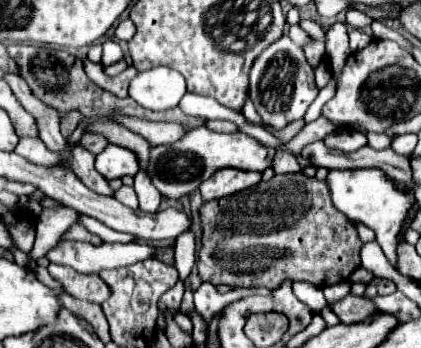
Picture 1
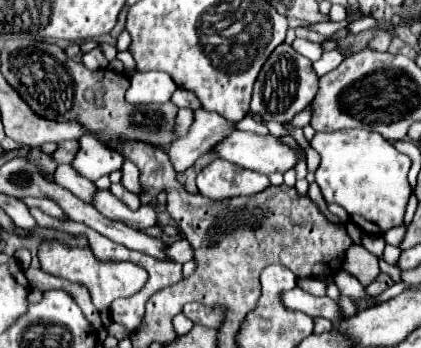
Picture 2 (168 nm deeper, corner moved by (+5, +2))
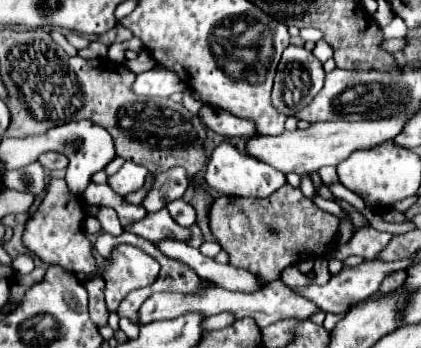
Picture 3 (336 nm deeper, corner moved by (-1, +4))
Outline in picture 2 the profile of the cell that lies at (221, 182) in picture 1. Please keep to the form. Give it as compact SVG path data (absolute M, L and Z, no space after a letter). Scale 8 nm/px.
M213 160L197 176L197 188L203 196L213 200L233 198L233 196L251 196L263 192L269 186L269 176L237 168L227 160Z

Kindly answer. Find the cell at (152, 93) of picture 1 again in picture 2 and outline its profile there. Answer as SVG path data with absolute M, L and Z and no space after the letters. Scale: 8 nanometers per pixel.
M151 70L151 72L137 72L131 78L131 86L127 90L127 102L131 104L149 104L157 102L163 104L175 92L175 82L169 74Z

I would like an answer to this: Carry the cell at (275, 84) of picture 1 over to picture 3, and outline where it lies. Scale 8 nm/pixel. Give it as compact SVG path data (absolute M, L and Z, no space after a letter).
M287 46L281 62L275 72L275 82L273 82L273 92L271 92L271 104L285 116L293 116L295 112L303 110L307 104L313 102L317 92L323 88L323 78L325 70L323 64L303 46Z

